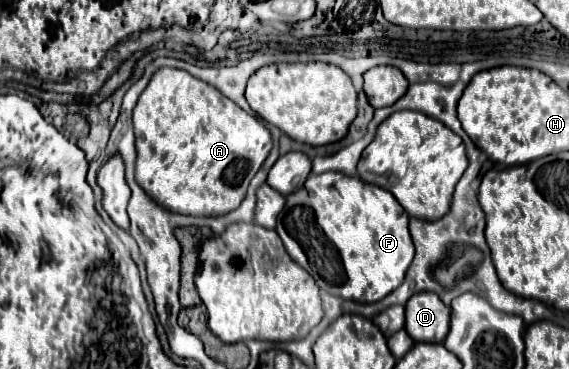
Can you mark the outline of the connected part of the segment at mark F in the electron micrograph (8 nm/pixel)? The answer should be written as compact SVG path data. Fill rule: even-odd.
M335 171L309 175L303 189L287 195L283 225L303 249L305 259L301 259L299 263L315 279L319 289L359 303L375 303L395 291L403 283L409 263L415 255L409 233L409 215L403 211L399 201L395 201L395 197L387 189Z

